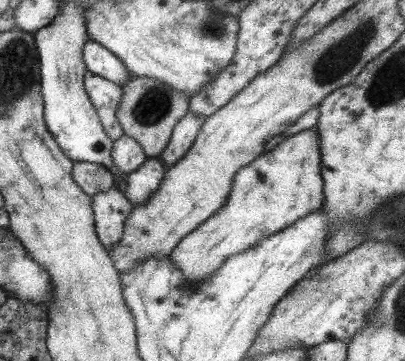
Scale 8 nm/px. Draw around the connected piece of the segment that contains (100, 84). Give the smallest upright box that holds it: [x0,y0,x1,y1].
[82,71,123,142]

